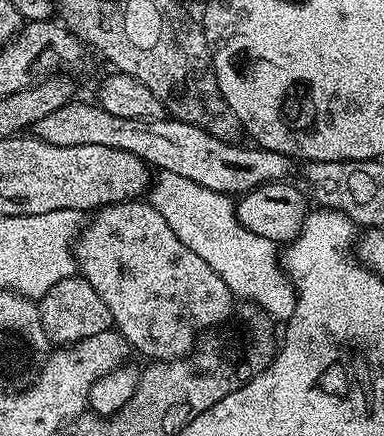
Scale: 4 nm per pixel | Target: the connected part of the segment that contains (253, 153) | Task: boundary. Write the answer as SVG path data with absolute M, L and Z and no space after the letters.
M74 99L68 105L61 105L59 109L52 111L52 115L44 115L44 119L35 122L32 129L36 136L44 143L52 143L56 147L99 145L128 151L155 170L172 175L184 175L184 179L192 179L194 183L200 183L200 187L208 187L212 191L227 195L249 193L256 186L265 185L267 181L285 181L291 176L289 174L290 165L292 165L291 158L271 149L221 141L216 139L216 135L208 135L208 131L204 131L198 125L175 121L166 115L152 119L120 119L120 115L108 115L108 111L104 111L97 103L85 105L84 102L78 100Z

